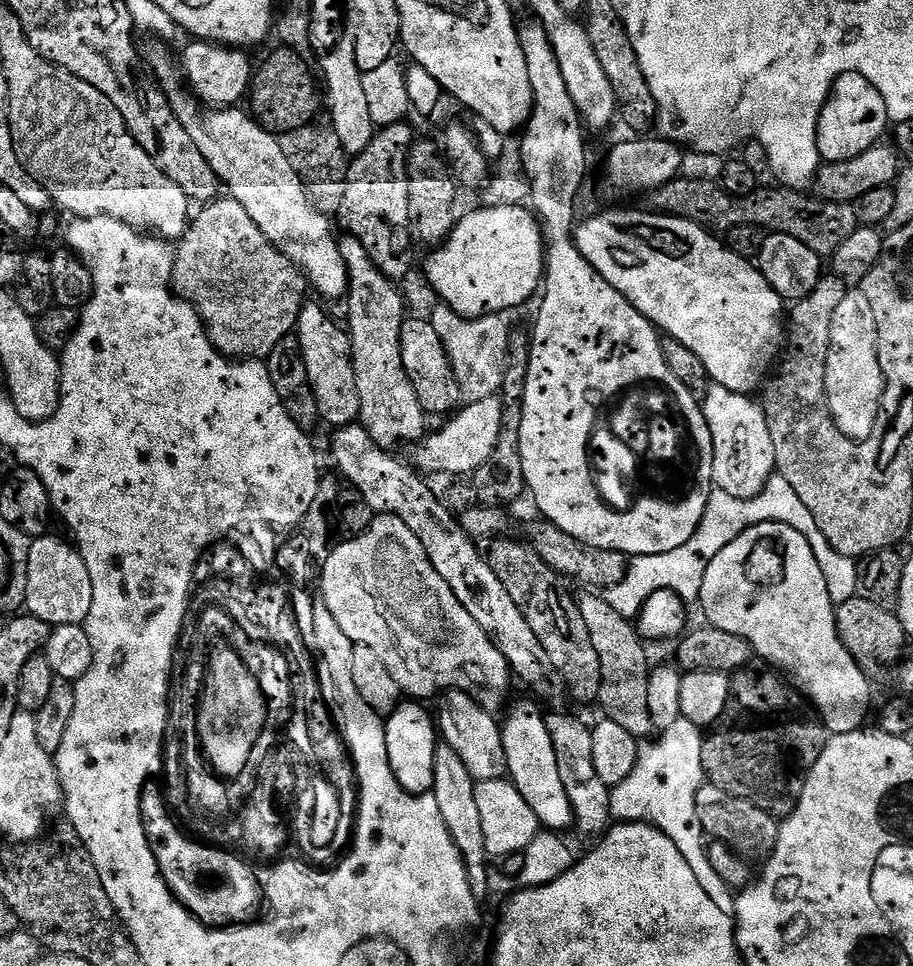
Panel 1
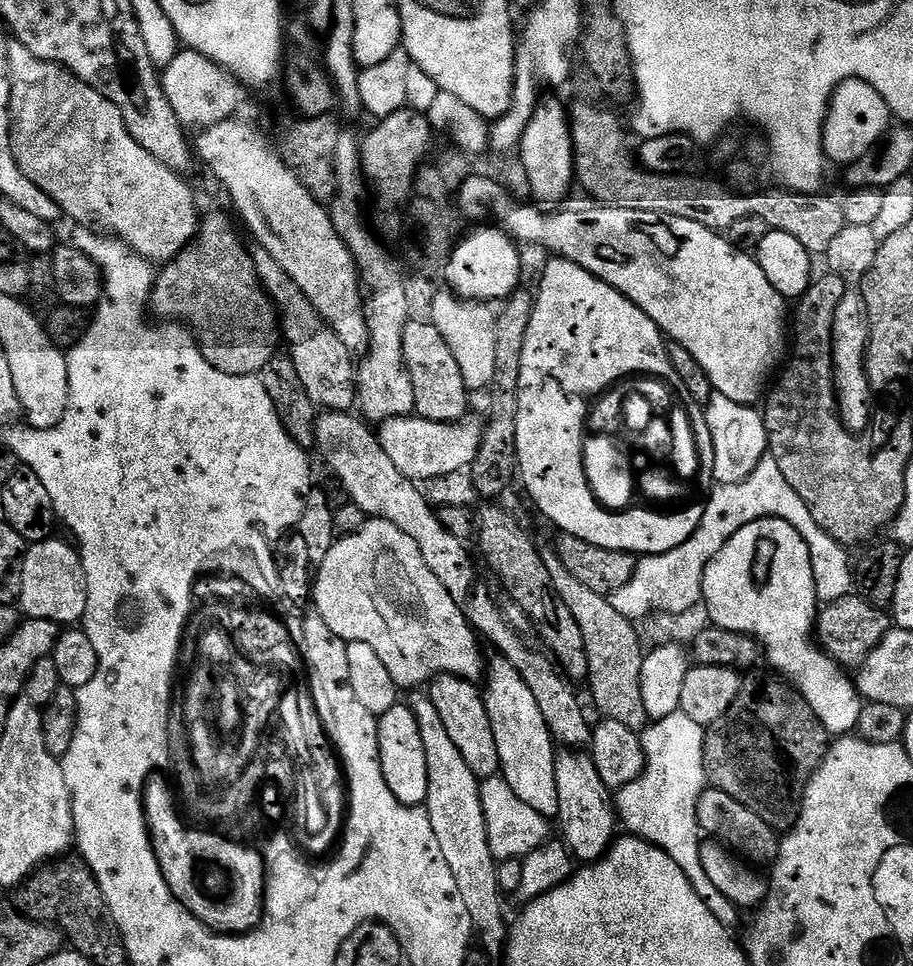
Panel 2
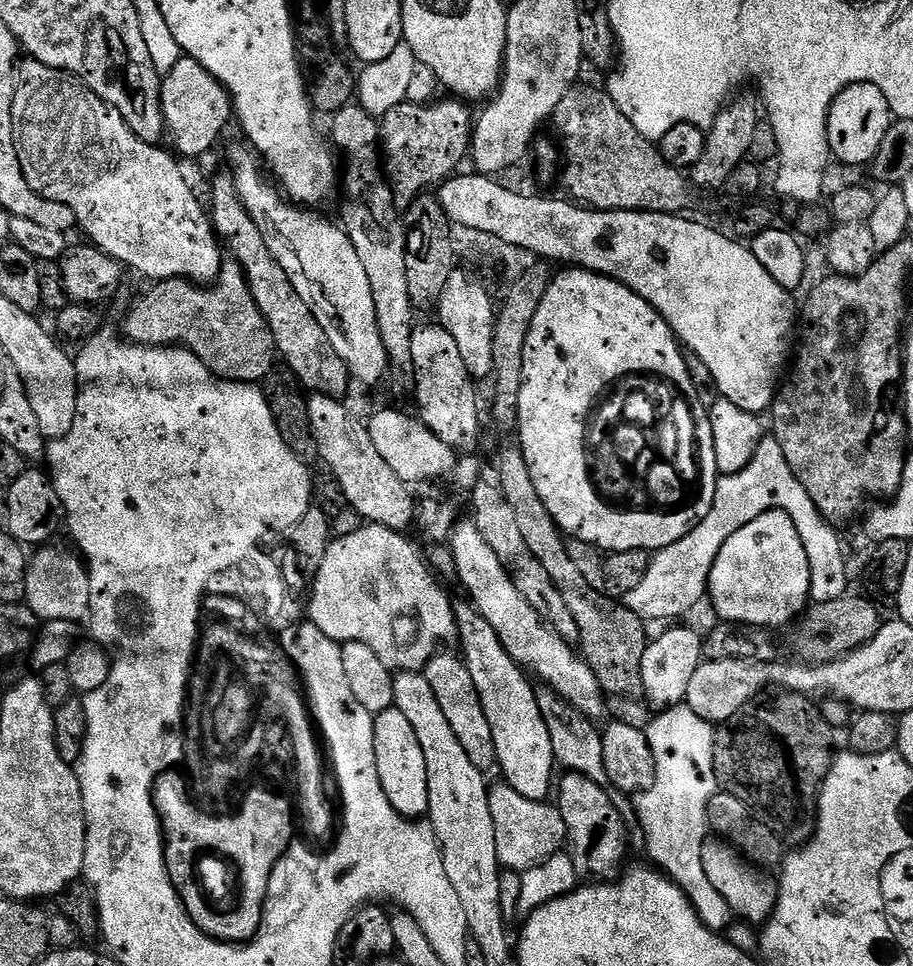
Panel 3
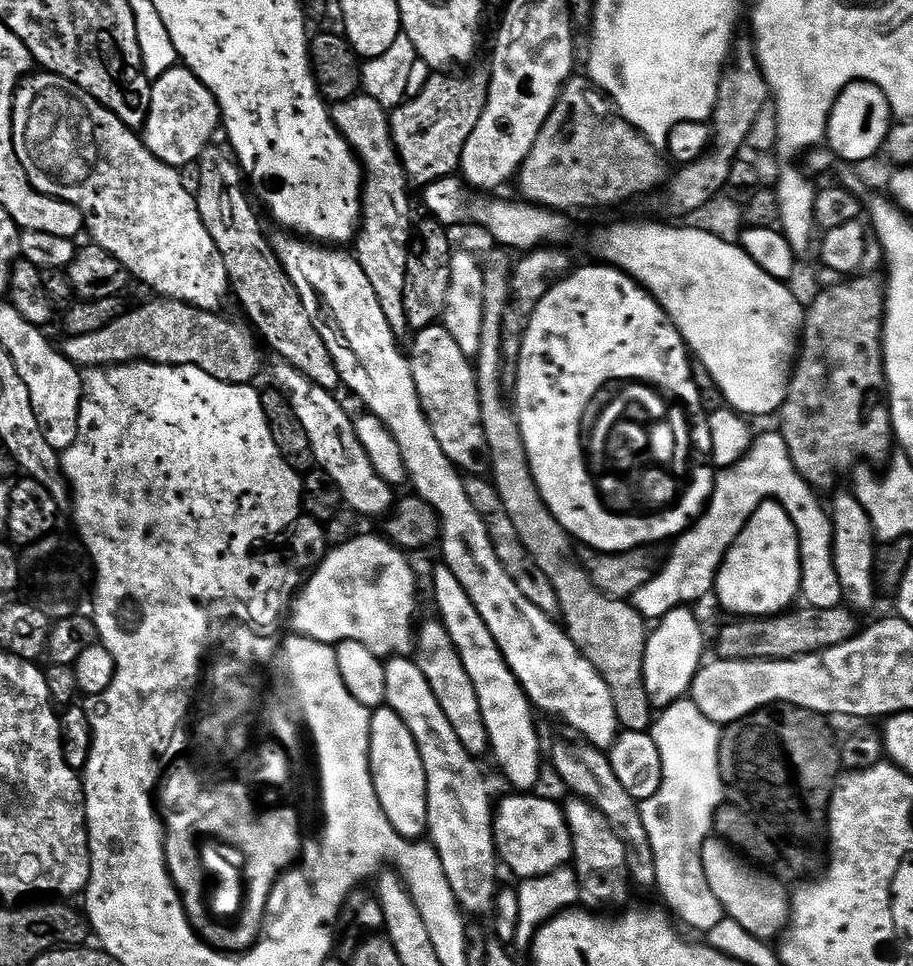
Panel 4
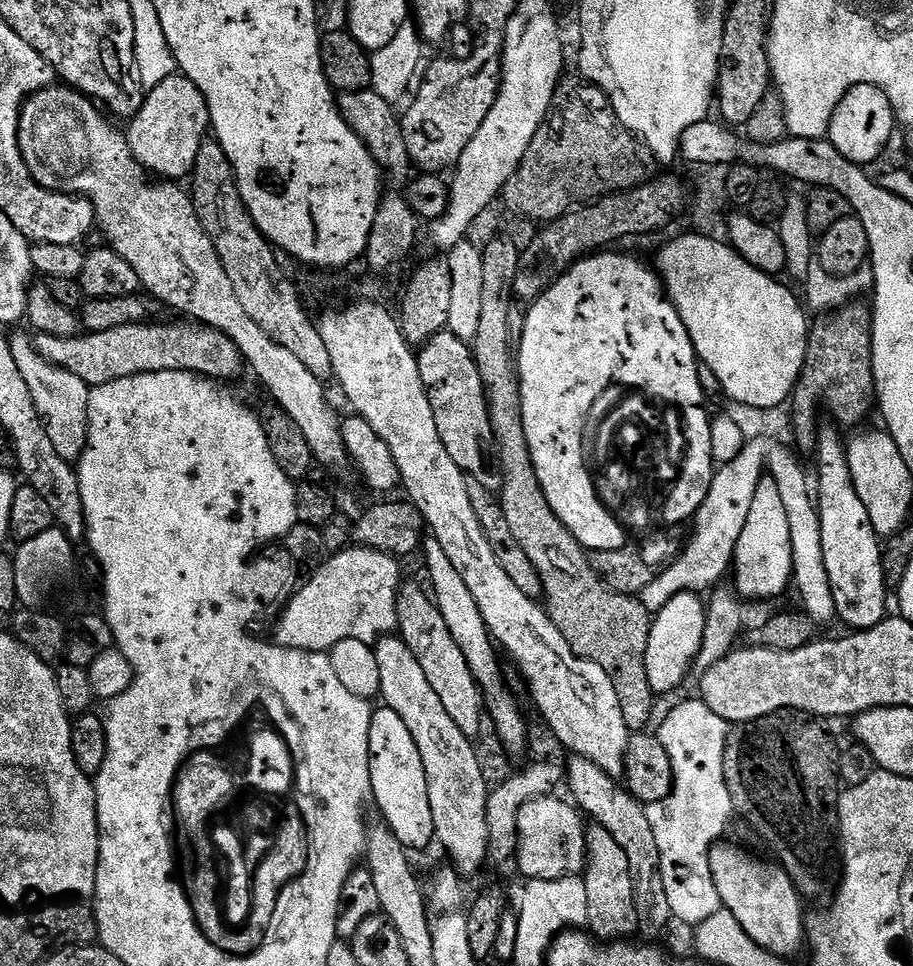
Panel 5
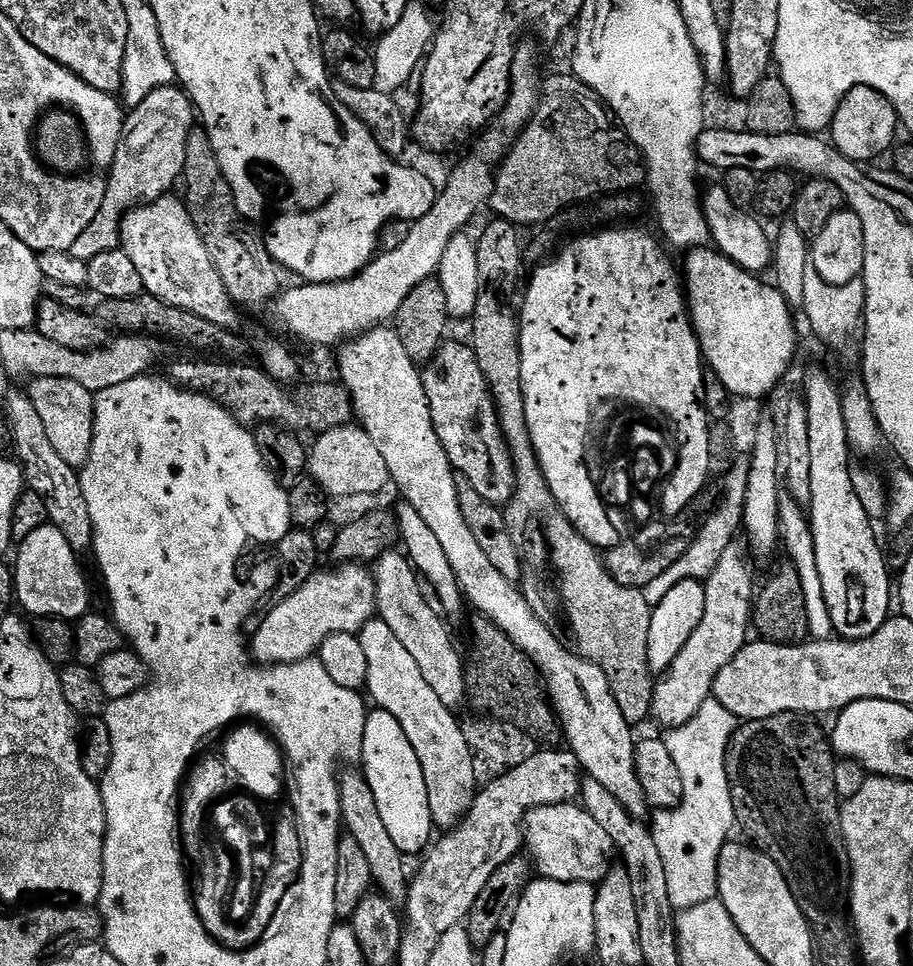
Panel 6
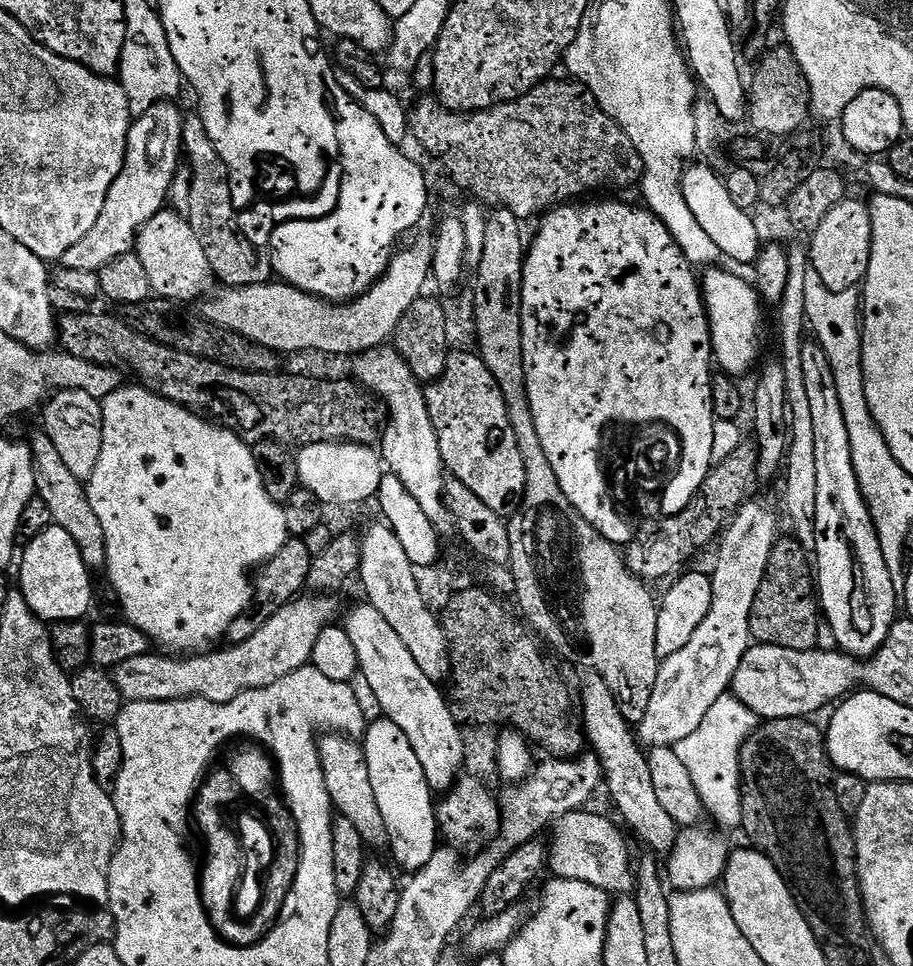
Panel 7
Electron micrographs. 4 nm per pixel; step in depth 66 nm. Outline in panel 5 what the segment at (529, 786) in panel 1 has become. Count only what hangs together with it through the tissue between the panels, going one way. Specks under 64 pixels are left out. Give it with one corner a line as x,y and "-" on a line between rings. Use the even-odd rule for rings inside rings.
433,538
425,539
422,544
423,556
424,564
428,567
428,580
432,583
430,595
436,601
438,610
446,621
446,627
450,629
450,634
454,634
454,642
458,642
458,650
462,650
466,658
466,666
470,666
470,674
474,674
484,694
487,719
496,727
496,736
500,739
501,746
510,755
520,756
528,744
528,724
520,713
519,702
508,693
508,688
504,685
504,672
500,669
499,658
496,657
498,648
483,620
478,603
475,602
469,587
458,574
457,568
453,567
453,563
449,561
449,556
442,550
439,542

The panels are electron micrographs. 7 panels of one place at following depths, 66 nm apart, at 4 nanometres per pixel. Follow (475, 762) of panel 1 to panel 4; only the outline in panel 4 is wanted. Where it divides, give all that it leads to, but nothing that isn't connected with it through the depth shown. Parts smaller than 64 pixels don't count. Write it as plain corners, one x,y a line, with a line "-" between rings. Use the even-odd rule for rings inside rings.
432,618
419,625
416,634
414,659
416,665
426,674
426,682
430,682
430,690
434,690
434,698
438,698
438,706
446,713
450,726
454,726
454,734
458,734
458,742
466,746
470,755
477,758
487,757
488,735
486,722
482,722
482,706
478,706
478,694
474,691
474,682
470,682
470,674
466,674
466,666
462,666
462,658
458,658
458,650
454,642
450,642
450,634
446,634
444,625
439,619

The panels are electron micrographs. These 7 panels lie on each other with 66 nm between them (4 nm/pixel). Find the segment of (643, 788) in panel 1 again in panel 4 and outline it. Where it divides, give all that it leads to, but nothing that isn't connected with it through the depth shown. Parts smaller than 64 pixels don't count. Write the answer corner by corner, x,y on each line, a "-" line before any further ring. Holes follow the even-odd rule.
685,698
663,709
650,731
662,758
662,786
658,786
654,798
639,801
639,805
642,826
650,834
650,850
654,850
656,888
681,925
707,934
725,918
722,902
714,898
714,890
710,890
702,870
702,846
713,835
716,811
726,800
724,779
720,776
722,728
710,722
691,698

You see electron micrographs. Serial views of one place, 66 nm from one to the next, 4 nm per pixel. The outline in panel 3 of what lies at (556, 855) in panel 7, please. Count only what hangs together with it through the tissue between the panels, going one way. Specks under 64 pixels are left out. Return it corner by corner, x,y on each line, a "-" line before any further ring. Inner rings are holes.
503,782
493,783
488,789
488,801
490,802
490,818
494,818
494,846
498,850
501,869
523,873
553,856
555,852
565,847
568,835
566,834
566,822
562,822
562,814
555,803
542,800
522,798
518,790
514,790
509,784

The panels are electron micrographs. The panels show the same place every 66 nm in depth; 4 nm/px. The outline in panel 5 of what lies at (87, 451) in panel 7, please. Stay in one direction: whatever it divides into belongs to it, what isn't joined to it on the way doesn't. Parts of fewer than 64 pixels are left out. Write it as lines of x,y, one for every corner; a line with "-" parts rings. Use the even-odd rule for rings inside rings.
11,337
14,362
18,366
18,374
26,381
30,390
30,398
34,398
34,406
44,424
46,434
54,450
58,450
58,458
69,462
79,461
80,455
88,444
88,393
90,386
82,382
74,374
62,370
53,364
47,364
38,354
33,337

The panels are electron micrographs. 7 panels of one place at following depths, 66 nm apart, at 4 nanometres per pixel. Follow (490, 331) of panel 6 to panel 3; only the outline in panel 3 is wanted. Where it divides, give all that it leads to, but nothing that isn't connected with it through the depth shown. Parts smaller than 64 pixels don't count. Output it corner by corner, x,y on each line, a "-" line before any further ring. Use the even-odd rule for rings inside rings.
519,447
504,448
497,454
496,476
506,502
510,502
514,510
514,519
522,530
522,538
526,538
526,546
530,546
530,554
542,562
546,574
550,574
550,582
558,586
558,594
562,594
574,622
578,624
579,651
590,670
594,670
594,678
598,678
598,686
604,691
610,716
612,712
611,719
618,724
647,729
650,709
642,686
642,658
650,643
650,636
644,633
645,621
635,616
623,603
598,594
598,590
591,588
586,578
578,574
578,566
574,566
568,553
565,533
554,522
550,510
546,510
542,498
538,498
534,478
530,478
530,466
526,466
526,458

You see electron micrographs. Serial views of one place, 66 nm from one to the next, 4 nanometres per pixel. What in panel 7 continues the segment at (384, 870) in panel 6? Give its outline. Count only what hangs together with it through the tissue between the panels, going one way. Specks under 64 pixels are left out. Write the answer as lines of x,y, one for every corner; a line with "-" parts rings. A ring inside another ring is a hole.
324,734
319,737
322,774
326,778
326,790
332,799
332,807
339,815
350,818
358,834
362,834
369,849
384,848
388,842
386,822
378,810
378,801
374,795
374,785
370,782
370,766
366,766
366,754
363,747
353,737
343,734

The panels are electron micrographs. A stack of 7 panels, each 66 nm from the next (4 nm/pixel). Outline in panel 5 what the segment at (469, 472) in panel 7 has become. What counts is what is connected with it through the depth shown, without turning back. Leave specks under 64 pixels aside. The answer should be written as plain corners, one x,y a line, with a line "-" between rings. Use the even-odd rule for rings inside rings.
450,331
434,334
419,349
418,359
422,382
434,410
434,422
438,426
438,438
446,446
446,454
464,471
469,480
481,483
497,493
504,484
502,466
496,453
494,430
490,426
490,410
484,397
482,374
478,374
472,349
465,341

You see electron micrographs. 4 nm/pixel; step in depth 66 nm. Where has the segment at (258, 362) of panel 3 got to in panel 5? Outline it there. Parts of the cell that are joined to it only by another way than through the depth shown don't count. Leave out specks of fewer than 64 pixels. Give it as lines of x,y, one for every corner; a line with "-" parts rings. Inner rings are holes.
187,318
176,319
180,320
173,324
127,324
118,326
118,330
89,332
70,339
37,335
34,343
47,364
82,378
89,386
151,372
193,372
213,382
228,382
224,380
232,380
246,372
244,355
225,332

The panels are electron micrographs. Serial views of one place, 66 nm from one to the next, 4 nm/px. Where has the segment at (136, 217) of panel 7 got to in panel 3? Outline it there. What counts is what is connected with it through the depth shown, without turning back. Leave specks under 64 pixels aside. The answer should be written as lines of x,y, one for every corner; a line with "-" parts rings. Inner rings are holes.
187,58
180,59
174,70
163,73
160,105
167,139
172,139
171,147
181,157
206,155
215,146
216,139
223,134
228,119
231,121
234,116
232,97
228,91
198,61

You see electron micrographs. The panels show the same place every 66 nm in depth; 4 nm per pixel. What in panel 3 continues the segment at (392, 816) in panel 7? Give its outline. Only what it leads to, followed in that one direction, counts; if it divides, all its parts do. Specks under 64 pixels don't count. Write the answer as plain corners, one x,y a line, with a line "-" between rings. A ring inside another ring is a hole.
395,706
387,708
384,712
377,712
374,716
374,758
378,766
378,778
382,782
382,790
400,816
407,818
424,818
428,814
428,771
426,770
426,757
422,754
422,746
414,735
414,726
410,726
406,714

